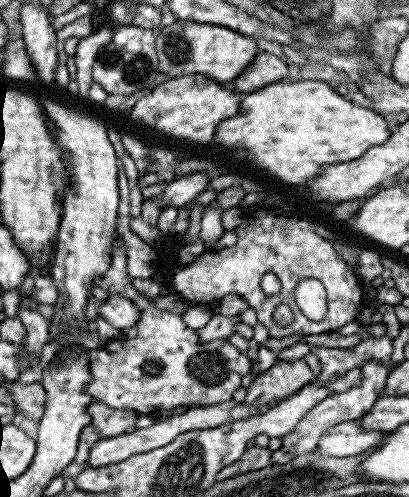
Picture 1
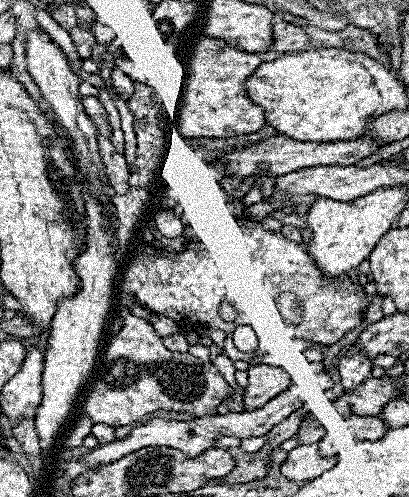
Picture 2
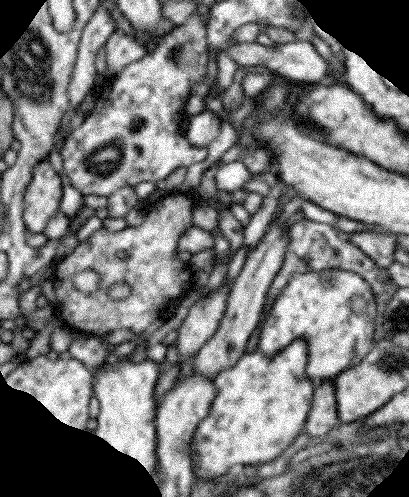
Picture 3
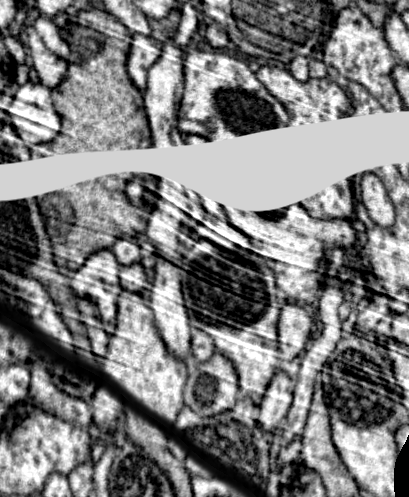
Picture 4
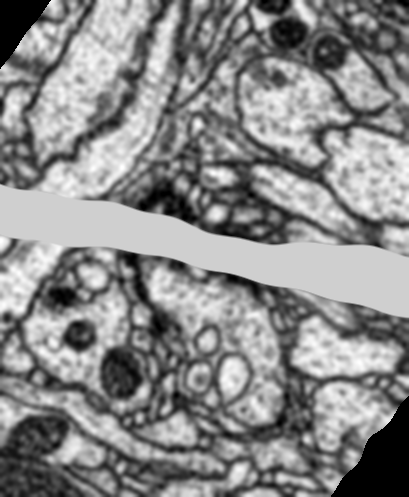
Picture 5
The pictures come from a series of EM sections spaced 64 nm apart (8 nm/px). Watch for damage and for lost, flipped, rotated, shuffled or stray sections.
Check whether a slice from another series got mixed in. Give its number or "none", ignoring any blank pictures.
4

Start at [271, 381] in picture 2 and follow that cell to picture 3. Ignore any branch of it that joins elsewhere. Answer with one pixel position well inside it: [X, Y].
[41, 199]

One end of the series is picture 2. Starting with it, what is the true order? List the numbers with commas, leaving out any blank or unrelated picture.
2, 5, 1, 3

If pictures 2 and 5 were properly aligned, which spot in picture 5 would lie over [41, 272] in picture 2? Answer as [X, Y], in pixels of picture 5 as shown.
[56, 130]

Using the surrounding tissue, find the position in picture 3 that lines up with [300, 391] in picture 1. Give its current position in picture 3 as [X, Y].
[24, 219]

